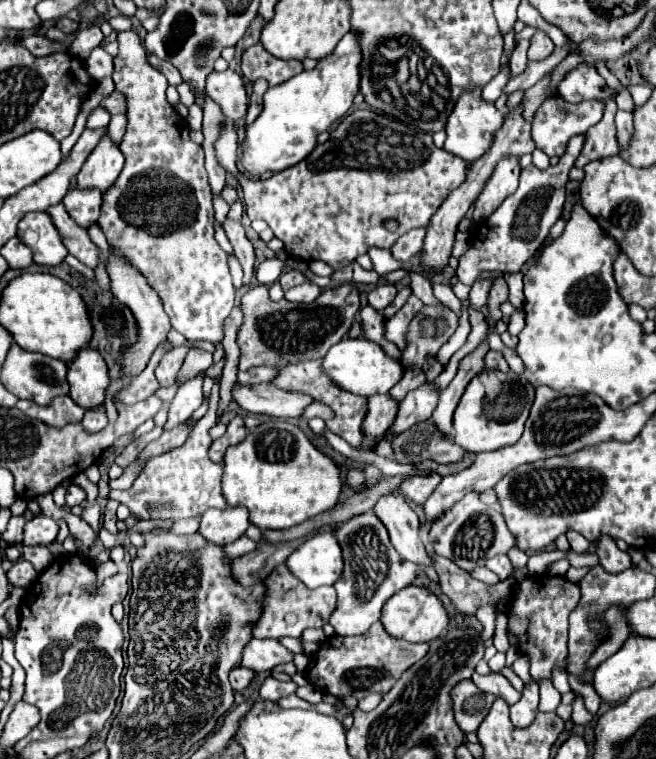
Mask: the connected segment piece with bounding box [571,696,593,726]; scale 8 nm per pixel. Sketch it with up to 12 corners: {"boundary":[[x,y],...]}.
{"boundary":[[583,698],[573,706],[573,724],[587,726],[593,716],[585,710]]}

